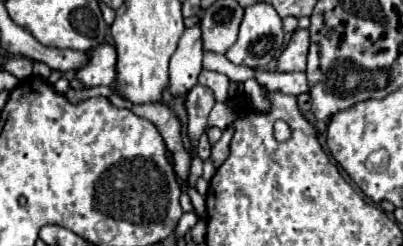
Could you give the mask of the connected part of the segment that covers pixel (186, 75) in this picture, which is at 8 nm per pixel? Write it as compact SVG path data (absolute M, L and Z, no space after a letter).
M200 23L188 27L178 43L176 53L170 61L168 91L172 97L188 93L196 85L198 73L202 69L202 31Z

